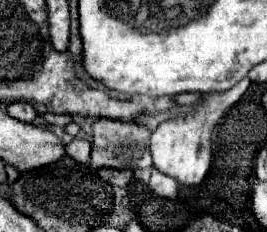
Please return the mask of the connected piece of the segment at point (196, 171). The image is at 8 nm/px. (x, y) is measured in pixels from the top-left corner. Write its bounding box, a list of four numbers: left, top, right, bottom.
[151,78,251,186]

